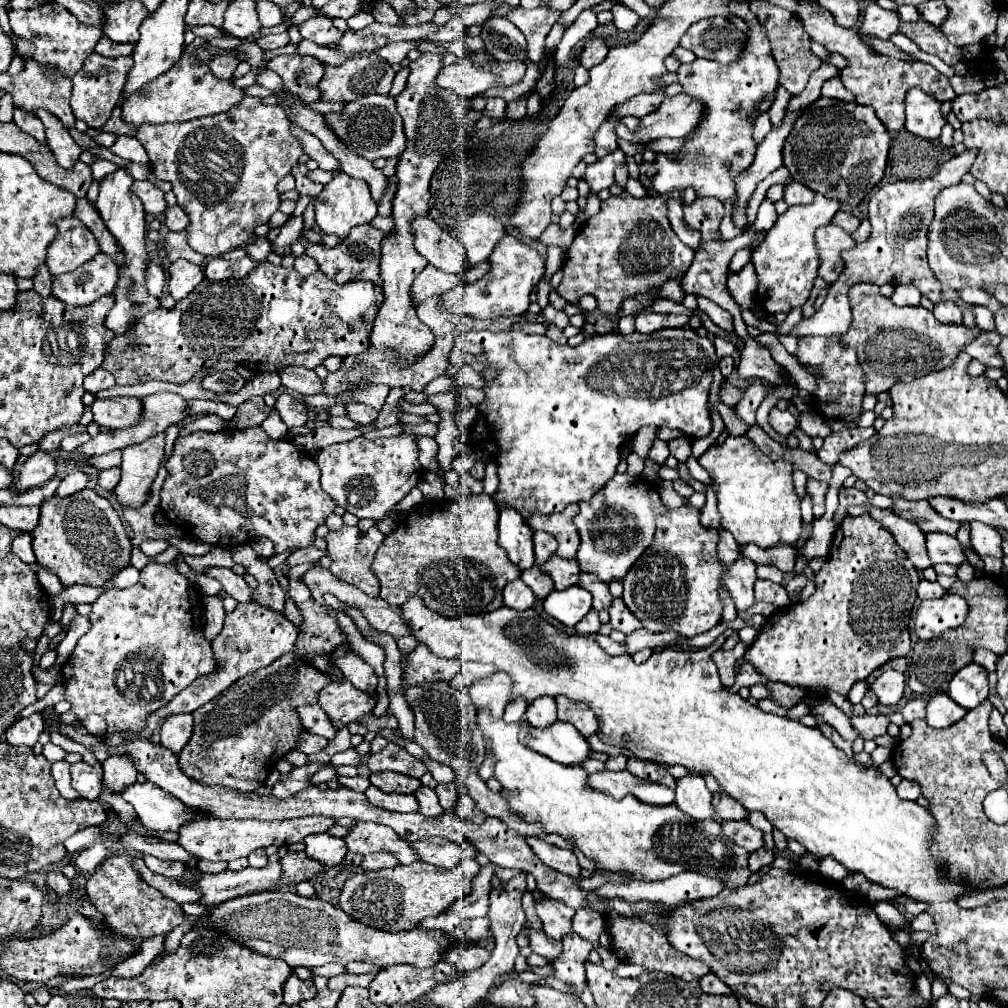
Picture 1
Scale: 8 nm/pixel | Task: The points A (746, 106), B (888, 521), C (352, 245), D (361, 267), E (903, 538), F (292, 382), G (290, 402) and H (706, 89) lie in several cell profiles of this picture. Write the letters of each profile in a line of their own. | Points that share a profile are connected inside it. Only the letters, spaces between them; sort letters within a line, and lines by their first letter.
A H
B E
C D
F
G

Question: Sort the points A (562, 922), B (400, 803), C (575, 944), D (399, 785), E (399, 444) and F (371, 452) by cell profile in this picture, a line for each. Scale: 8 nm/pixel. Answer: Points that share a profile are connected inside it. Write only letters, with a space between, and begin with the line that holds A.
A
B
C
D
E F

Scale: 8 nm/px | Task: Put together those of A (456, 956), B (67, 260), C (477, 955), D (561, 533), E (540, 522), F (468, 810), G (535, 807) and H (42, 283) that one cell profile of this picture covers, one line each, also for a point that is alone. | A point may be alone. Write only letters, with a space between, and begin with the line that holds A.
A C
B
D E
F
G
H

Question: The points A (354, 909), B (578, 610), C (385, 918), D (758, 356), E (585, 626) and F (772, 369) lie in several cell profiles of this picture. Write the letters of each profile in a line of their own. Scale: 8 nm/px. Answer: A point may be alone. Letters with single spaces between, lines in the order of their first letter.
A C
B
D F
E

